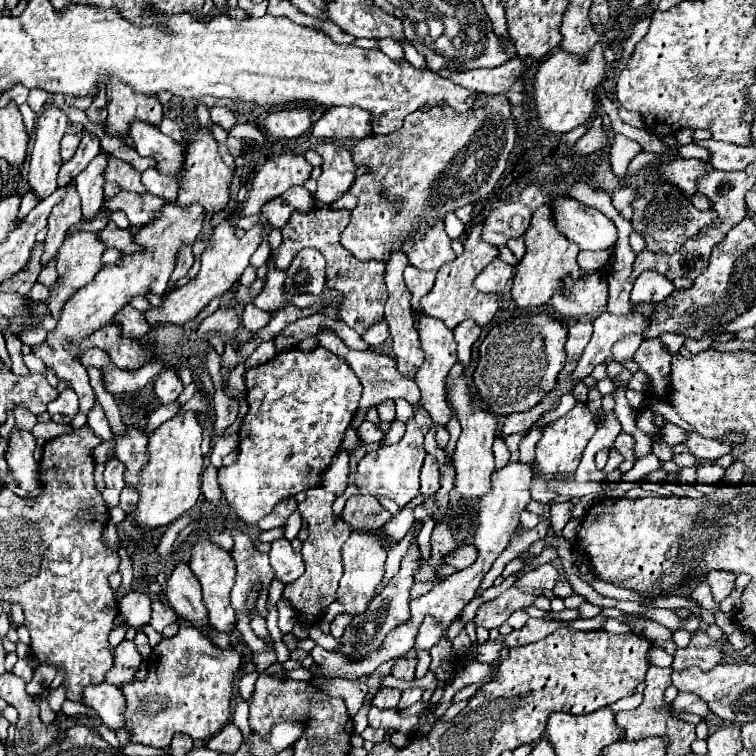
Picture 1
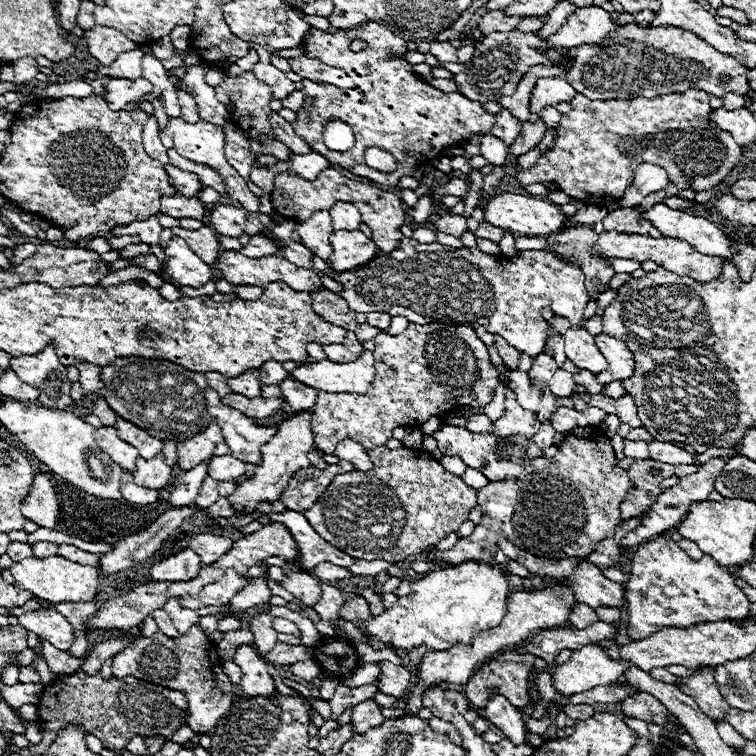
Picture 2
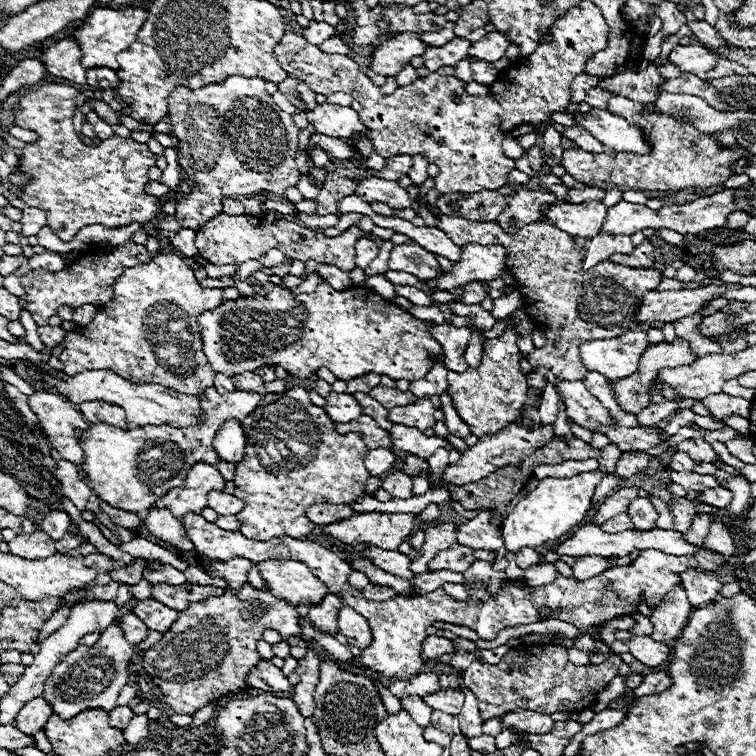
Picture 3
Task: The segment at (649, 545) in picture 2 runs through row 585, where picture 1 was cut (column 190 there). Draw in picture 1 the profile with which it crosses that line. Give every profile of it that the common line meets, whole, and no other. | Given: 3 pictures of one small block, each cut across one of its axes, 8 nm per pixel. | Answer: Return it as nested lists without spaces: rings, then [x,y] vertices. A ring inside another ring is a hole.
[[[180,626],[174,638],[164,638],[154,646],[148,658],[148,678],[144,682],[128,682],[122,686],[126,698],[126,728],[132,732],[132,742],[150,744],[154,748],[168,746],[176,732],[188,734],[192,740],[204,740],[216,734],[232,714],[232,696],[234,696],[234,672],[240,668],[240,654],[234,646],[220,648],[204,632],[194,626]]]

